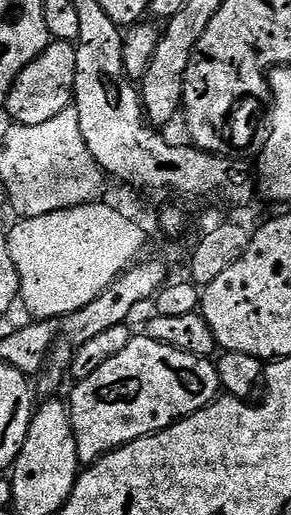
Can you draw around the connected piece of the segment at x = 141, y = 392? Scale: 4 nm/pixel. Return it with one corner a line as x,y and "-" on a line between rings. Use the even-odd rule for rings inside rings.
146,335
133,336
130,343
114,359
106,359
90,379
82,379
71,386
70,412
78,443
78,455
85,466
90,466
112,449
129,445
134,439
154,435
168,429
183,417
189,417
217,400
221,392
220,376
209,358
186,355
166,343
158,343

